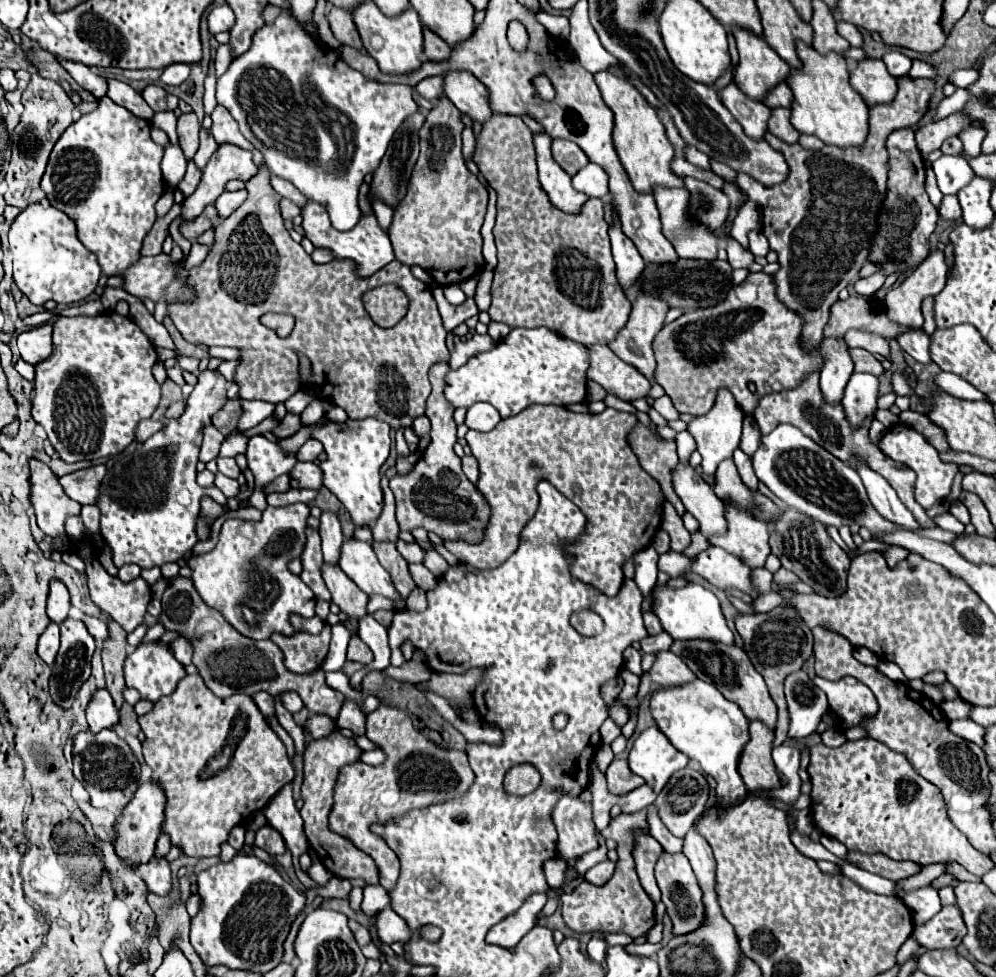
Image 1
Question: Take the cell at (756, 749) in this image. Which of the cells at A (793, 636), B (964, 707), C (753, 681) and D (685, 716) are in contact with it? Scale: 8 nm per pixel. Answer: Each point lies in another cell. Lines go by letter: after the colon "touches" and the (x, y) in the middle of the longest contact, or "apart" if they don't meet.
A: touches (774, 738)
B: apart
C: touches (763, 723)
D: touches (740, 759)

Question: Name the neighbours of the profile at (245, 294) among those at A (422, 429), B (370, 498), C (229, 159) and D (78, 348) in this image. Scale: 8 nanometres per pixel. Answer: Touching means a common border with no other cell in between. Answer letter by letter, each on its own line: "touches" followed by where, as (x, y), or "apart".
A: touches (415, 418)
B: touches (372, 417)
C: touches (253, 175)
D: apart

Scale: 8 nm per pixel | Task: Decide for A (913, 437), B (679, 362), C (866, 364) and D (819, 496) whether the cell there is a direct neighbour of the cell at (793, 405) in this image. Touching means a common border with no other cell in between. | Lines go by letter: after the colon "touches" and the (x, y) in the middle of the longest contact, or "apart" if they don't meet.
A: touches (907, 467)
B: touches (782, 391)
C: apart
D: touches (809, 437)

